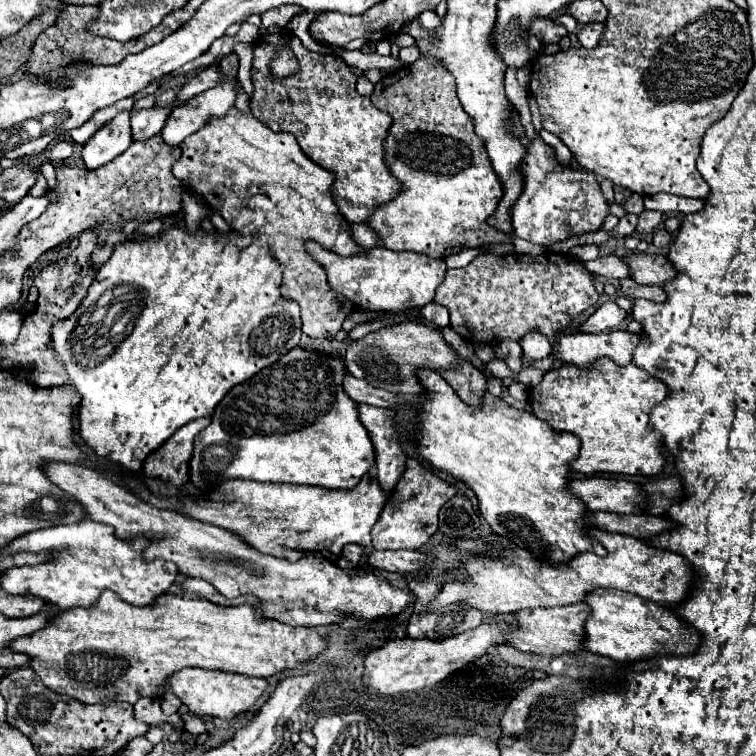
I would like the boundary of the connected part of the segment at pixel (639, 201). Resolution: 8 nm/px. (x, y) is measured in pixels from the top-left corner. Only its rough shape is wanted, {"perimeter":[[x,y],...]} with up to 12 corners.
{"perimeter":[[632,194],[622,205],[627,213],[640,215],[644,197]]}

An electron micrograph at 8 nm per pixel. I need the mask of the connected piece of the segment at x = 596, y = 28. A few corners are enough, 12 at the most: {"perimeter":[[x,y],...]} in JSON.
{"perimeter":[[585,24],[579,42],[595,48],[605,32],[605,24]]}

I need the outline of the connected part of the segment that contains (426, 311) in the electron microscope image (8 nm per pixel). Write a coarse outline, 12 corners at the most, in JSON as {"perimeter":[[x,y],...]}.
{"perimeter":[[435,302],[421,308],[421,316],[439,328],[449,326],[447,308]]}

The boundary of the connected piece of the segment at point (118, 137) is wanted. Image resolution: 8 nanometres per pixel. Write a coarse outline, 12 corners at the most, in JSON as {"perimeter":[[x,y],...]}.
{"perimeter":[[121,112],[83,144],[87,170],[123,154],[133,136]]}

